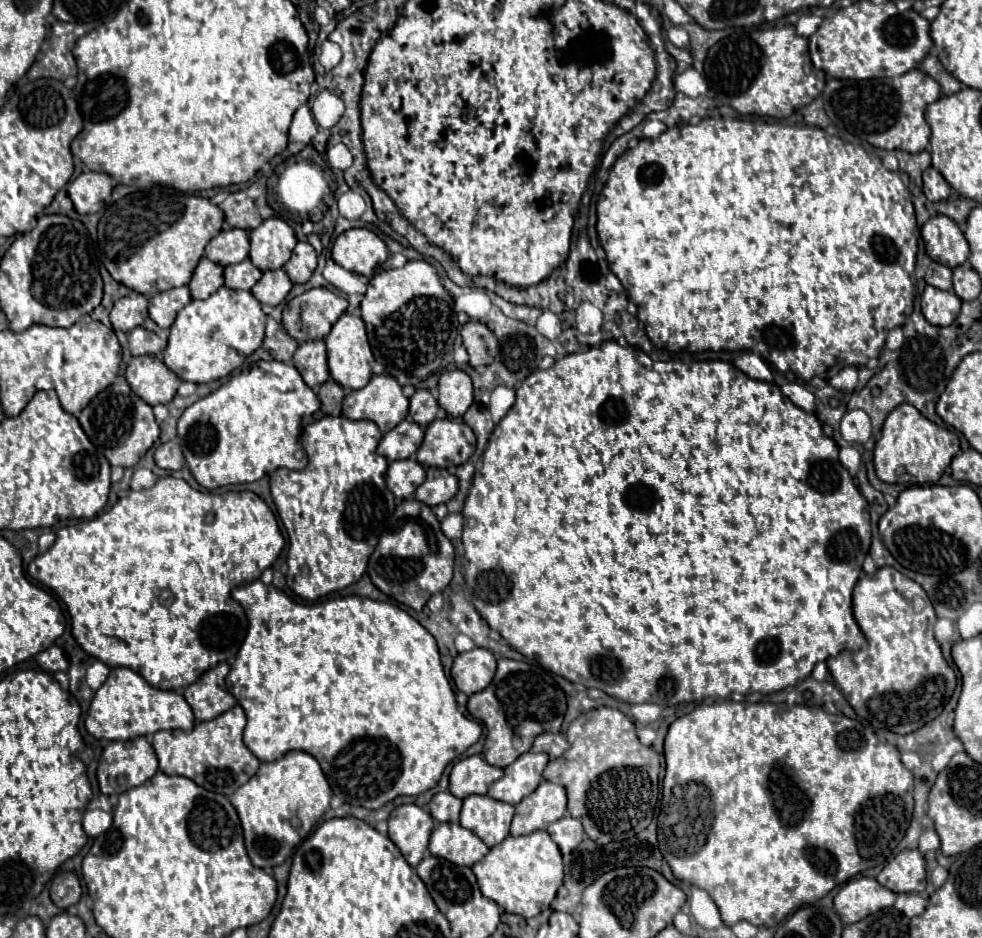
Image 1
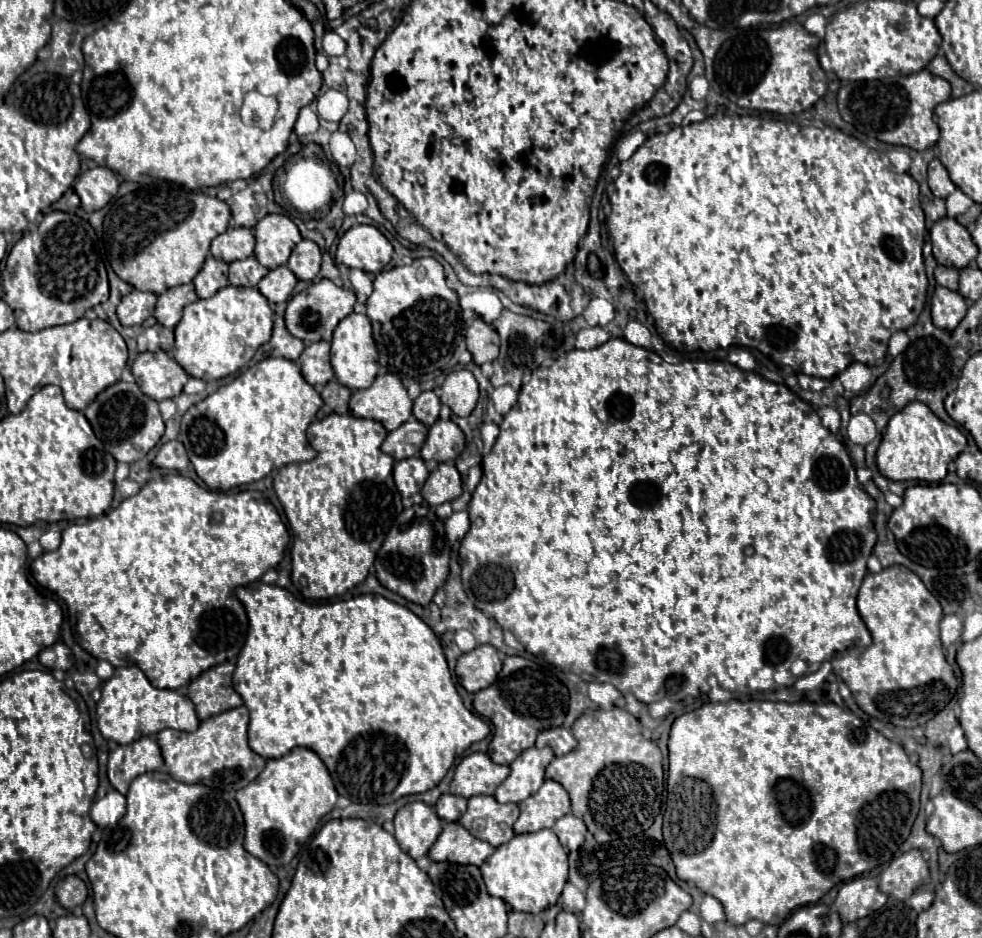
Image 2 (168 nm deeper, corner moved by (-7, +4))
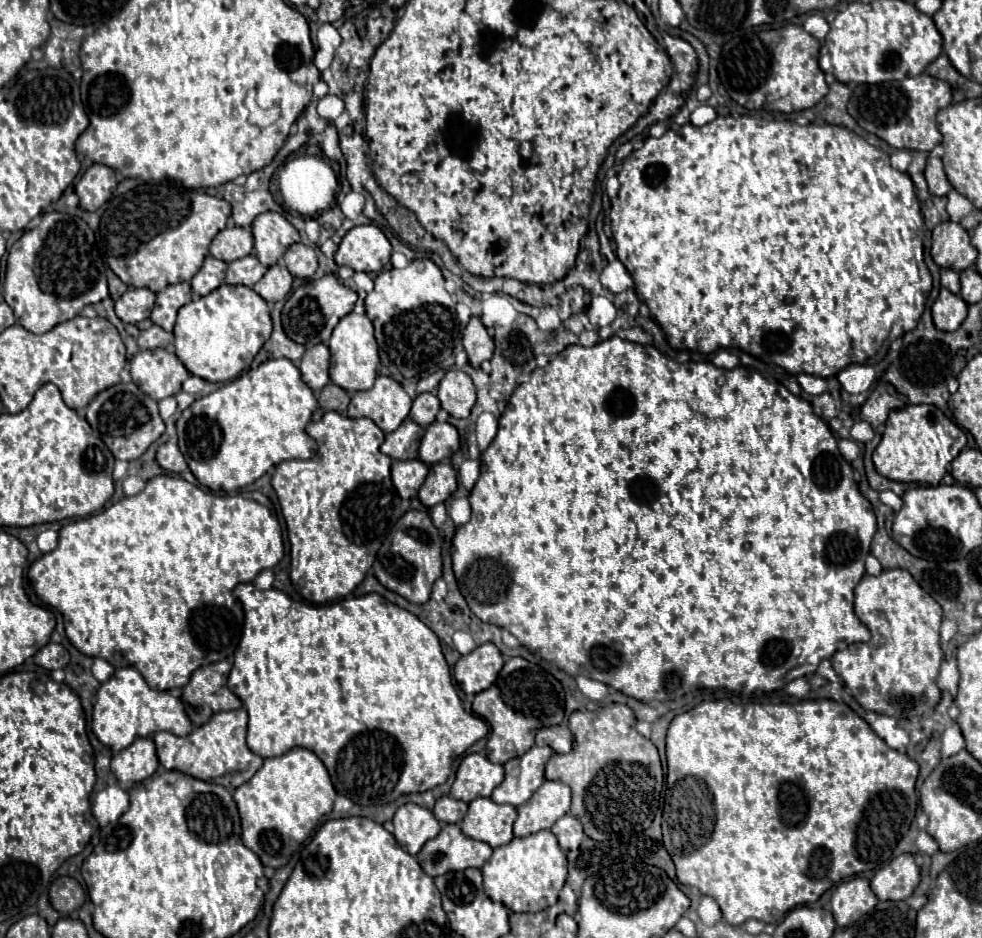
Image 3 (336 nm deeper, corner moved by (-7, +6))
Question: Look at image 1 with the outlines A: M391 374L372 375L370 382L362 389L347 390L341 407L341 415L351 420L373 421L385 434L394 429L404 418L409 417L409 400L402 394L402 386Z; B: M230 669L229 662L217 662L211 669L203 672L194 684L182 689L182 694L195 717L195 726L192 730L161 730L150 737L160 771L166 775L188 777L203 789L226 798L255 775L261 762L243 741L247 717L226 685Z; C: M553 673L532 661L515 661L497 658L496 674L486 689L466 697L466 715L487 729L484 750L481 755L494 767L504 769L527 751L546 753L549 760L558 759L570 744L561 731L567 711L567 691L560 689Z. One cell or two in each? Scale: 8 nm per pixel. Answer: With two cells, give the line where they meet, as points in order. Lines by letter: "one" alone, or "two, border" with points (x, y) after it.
A: one
B: two, border (237, 704), (234, 704), (213, 718), (195, 722)
C: two, border (561, 731), (542, 732), (533, 741), (530, 747), (531, 750)

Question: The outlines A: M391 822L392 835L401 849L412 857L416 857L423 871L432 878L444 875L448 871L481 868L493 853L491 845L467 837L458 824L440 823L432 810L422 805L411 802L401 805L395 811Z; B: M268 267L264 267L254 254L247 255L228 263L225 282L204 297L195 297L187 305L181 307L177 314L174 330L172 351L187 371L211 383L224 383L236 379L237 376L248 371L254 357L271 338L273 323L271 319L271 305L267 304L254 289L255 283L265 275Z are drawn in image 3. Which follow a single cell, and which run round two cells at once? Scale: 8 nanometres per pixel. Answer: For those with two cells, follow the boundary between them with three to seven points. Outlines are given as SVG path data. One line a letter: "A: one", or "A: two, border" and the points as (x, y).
A: two, border (443, 824), (439, 832), (418, 851), (416, 856)
B: two, border (225, 282), (239, 285), (252, 287)

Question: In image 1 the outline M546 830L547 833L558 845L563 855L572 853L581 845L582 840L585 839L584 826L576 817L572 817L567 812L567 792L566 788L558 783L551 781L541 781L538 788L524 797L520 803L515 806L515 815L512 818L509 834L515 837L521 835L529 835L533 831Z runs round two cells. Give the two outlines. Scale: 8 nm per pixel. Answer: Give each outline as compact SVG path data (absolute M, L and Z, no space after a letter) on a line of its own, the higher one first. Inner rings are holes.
M541 781L538 788L515 806L509 834L515 837L545 830L567 812L566 788L551 781Z
M569 813L558 819L558 821L550 823L545 830L554 841L554 844L558 845L563 855L575 851L586 836L581 821L576 817L572 817Z

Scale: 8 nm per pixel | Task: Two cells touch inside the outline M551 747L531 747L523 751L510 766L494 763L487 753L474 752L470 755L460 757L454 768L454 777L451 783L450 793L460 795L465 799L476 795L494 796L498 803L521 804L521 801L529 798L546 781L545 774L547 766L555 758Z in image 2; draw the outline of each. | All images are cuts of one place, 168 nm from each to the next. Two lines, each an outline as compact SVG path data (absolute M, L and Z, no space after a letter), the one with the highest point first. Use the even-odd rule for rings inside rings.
M531 747L523 751L510 765L509 776L497 787L494 797L498 803L521 804L546 781L547 766L555 758L551 747Z
M474 752L460 757L454 770L455 775L450 785L450 793L452 795L460 795L469 800L470 797L475 797L476 795L494 796L497 787L509 776L510 766L494 763L487 753Z

